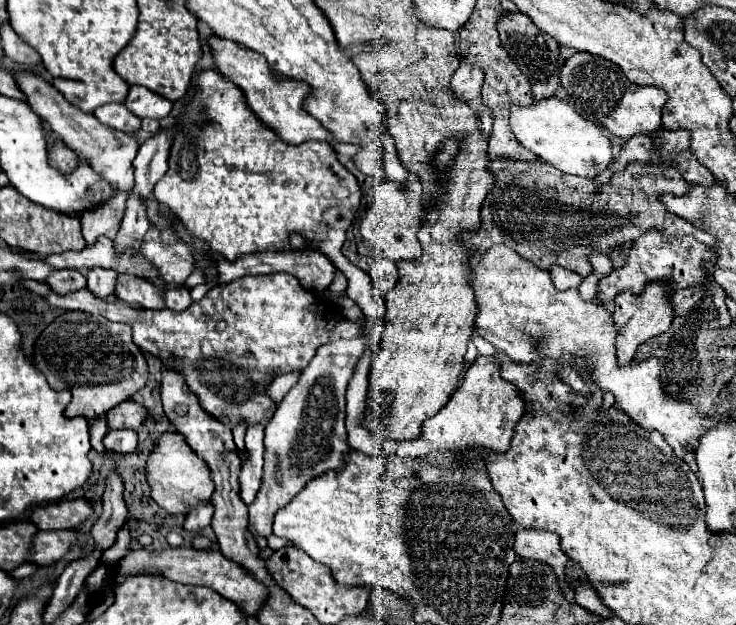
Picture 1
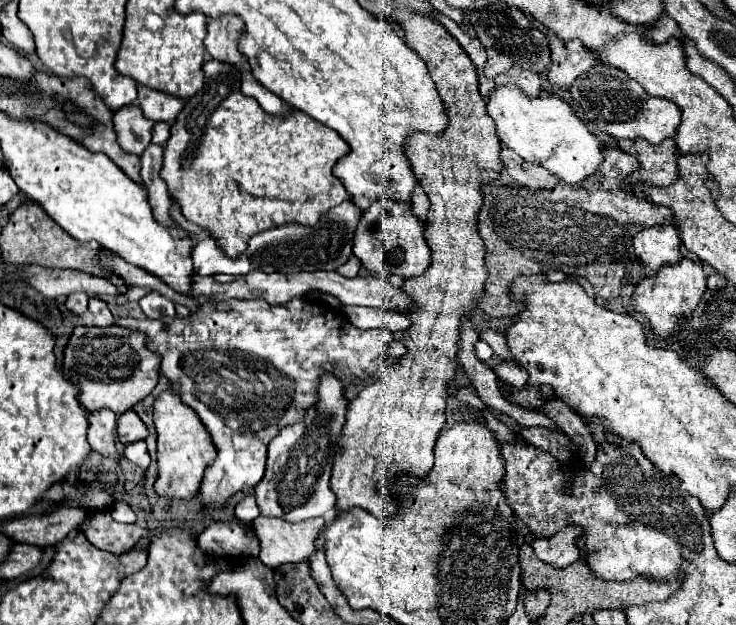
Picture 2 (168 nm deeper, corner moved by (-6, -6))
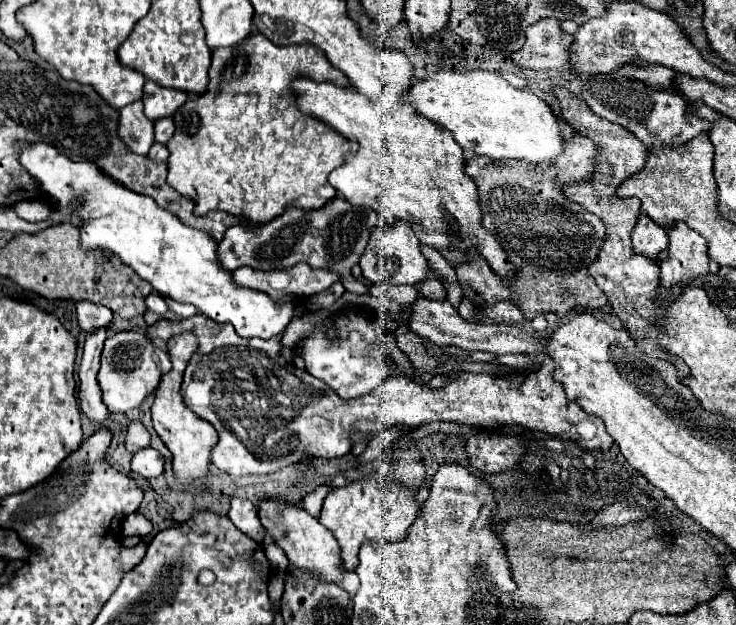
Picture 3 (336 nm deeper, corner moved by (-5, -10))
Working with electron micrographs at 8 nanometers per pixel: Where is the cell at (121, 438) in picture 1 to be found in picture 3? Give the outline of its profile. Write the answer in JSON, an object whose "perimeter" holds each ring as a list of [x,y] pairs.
{"perimeter":[[[147,447],[143,451],[137,451],[133,455],[133,461],[131,461],[131,469],[147,479],[153,479],[153,477],[159,477],[163,471],[165,471],[165,459],[161,457],[159,451]]]}

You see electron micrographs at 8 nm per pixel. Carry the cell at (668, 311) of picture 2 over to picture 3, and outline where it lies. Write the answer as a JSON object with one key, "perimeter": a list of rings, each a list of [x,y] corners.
{"perimeter":[[[675,223],[669,231],[669,257],[659,263],[661,285],[665,289],[675,289],[691,277],[709,275],[709,255],[707,241],[685,223]]]}

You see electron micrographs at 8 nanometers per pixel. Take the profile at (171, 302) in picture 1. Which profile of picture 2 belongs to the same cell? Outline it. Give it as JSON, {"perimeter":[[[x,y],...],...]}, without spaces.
{"perimeter":[[[150,291],[148,295],[144,295],[140,299],[140,307],[146,313],[146,317],[150,319],[160,319],[160,317],[176,317],[176,309],[174,303],[168,301],[164,295]]]}

